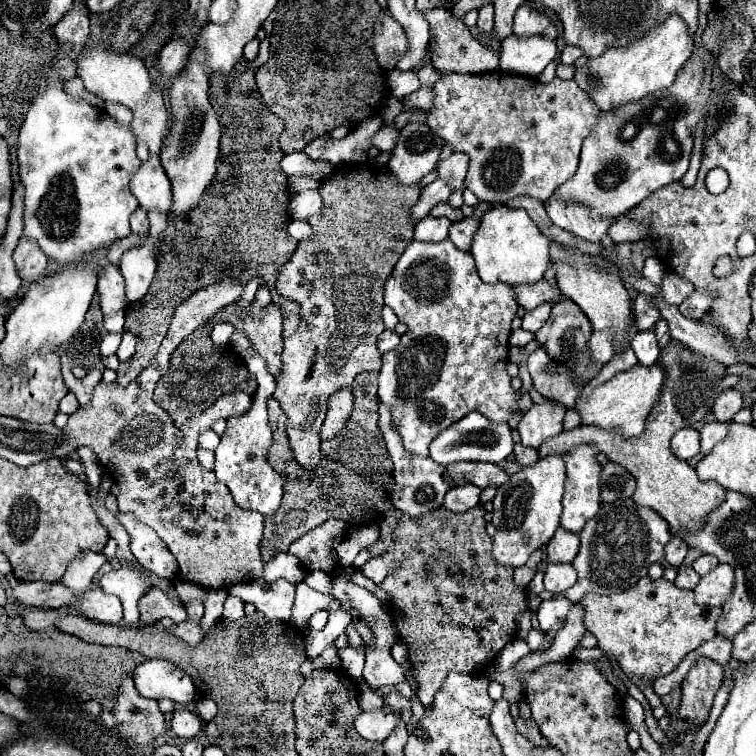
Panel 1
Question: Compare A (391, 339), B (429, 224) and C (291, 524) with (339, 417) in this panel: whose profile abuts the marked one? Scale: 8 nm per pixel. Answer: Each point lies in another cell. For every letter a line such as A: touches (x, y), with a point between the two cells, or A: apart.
A: apart
B: apart
C: touches (352, 406)

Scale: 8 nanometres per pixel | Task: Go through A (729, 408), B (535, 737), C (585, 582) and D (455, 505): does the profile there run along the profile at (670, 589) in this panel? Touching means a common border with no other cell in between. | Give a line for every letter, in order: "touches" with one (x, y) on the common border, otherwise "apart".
A: apart
B: apart
C: touches (612, 592)
D: apart

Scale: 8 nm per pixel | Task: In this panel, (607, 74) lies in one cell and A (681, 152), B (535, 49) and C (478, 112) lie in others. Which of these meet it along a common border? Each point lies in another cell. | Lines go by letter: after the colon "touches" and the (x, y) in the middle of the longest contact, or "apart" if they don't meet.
A: touches (652, 92)
B: apart
C: touches (587, 94)

